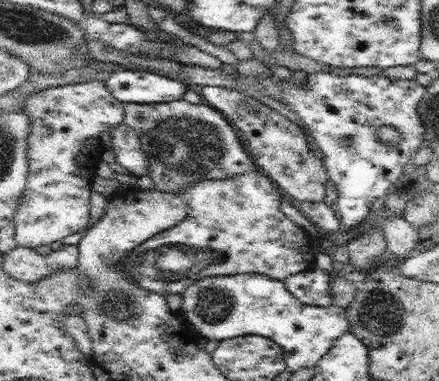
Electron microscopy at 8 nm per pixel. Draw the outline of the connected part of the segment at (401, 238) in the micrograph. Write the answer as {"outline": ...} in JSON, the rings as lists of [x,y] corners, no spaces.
{"outline":[[[403,216],[383,217],[381,222],[387,251],[395,254],[400,261],[410,257],[410,252],[413,252],[419,242],[418,229]]]}

